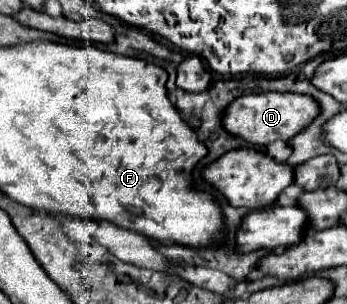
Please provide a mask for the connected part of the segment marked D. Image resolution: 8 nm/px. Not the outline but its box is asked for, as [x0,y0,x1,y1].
[223,92,321,146]

